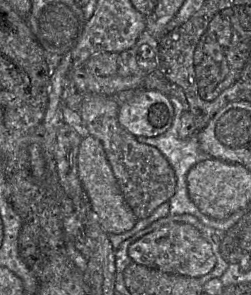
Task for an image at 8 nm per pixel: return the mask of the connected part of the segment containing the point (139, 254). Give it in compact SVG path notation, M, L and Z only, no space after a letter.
M186 223L165 225L131 244L131 259L150 268L173 274L200 278L211 272L216 265L216 256L211 245L194 226Z

